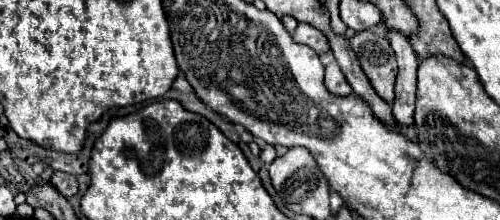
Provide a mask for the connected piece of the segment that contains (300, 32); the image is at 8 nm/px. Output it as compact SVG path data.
M299 24L297 30L293 32L293 40L297 44L305 44L309 48L313 48L317 54L325 54L329 52L329 42L325 38L325 34L309 24Z

